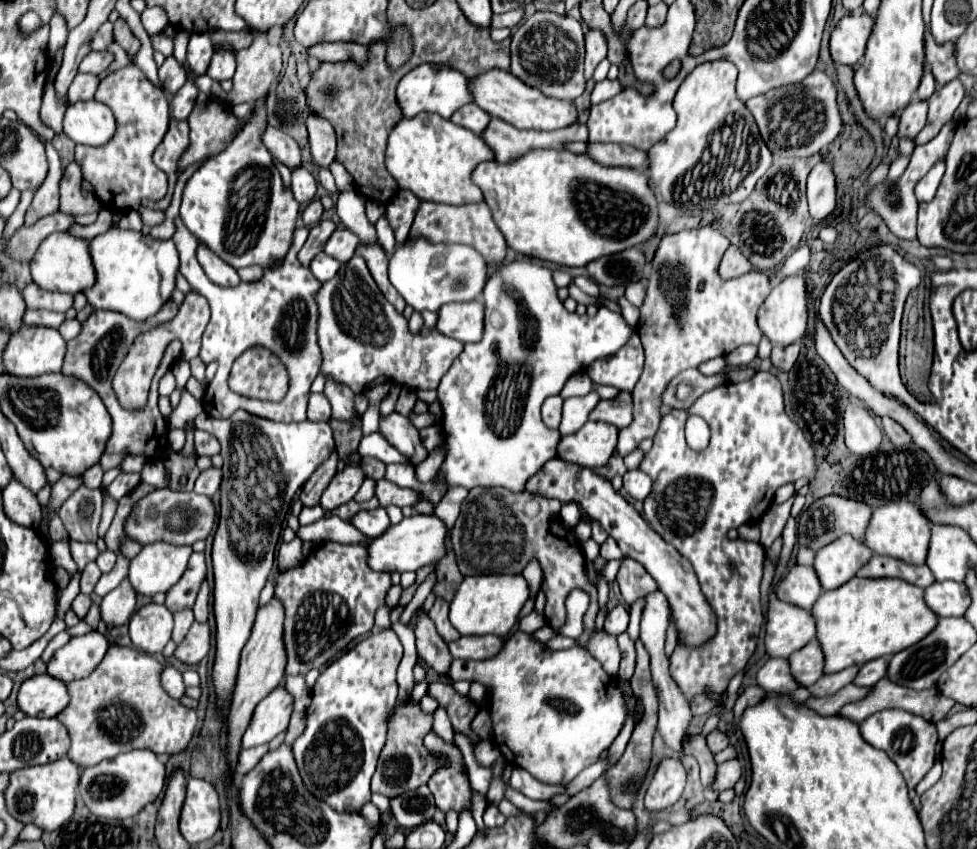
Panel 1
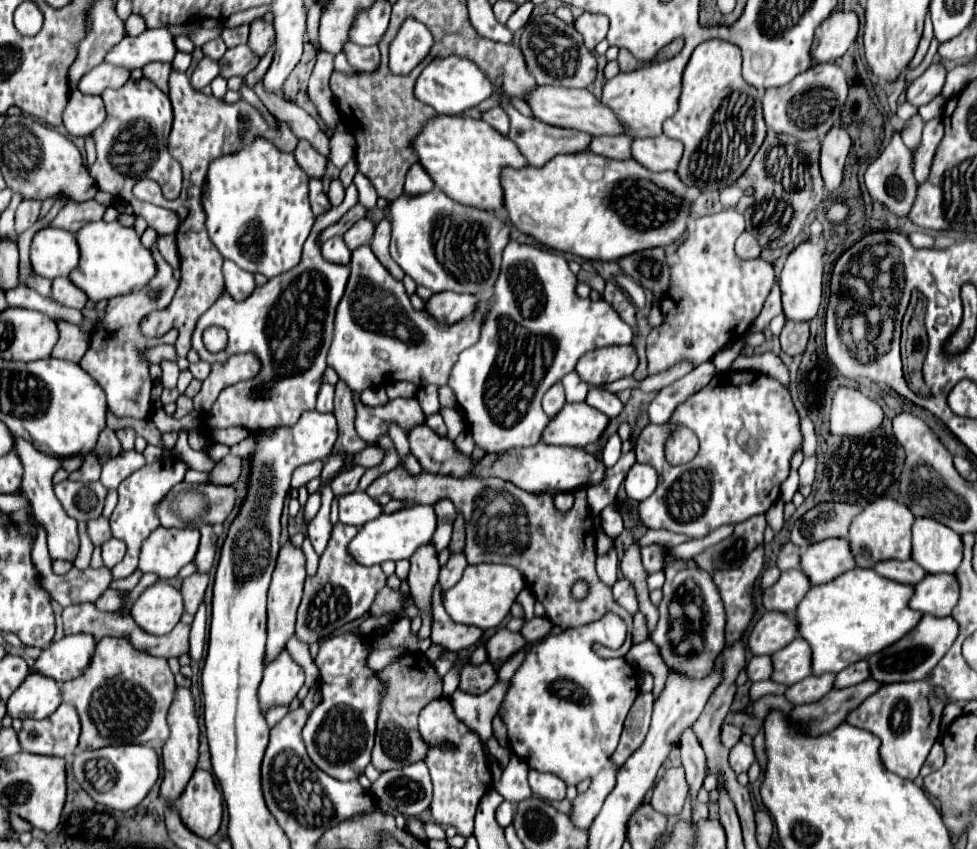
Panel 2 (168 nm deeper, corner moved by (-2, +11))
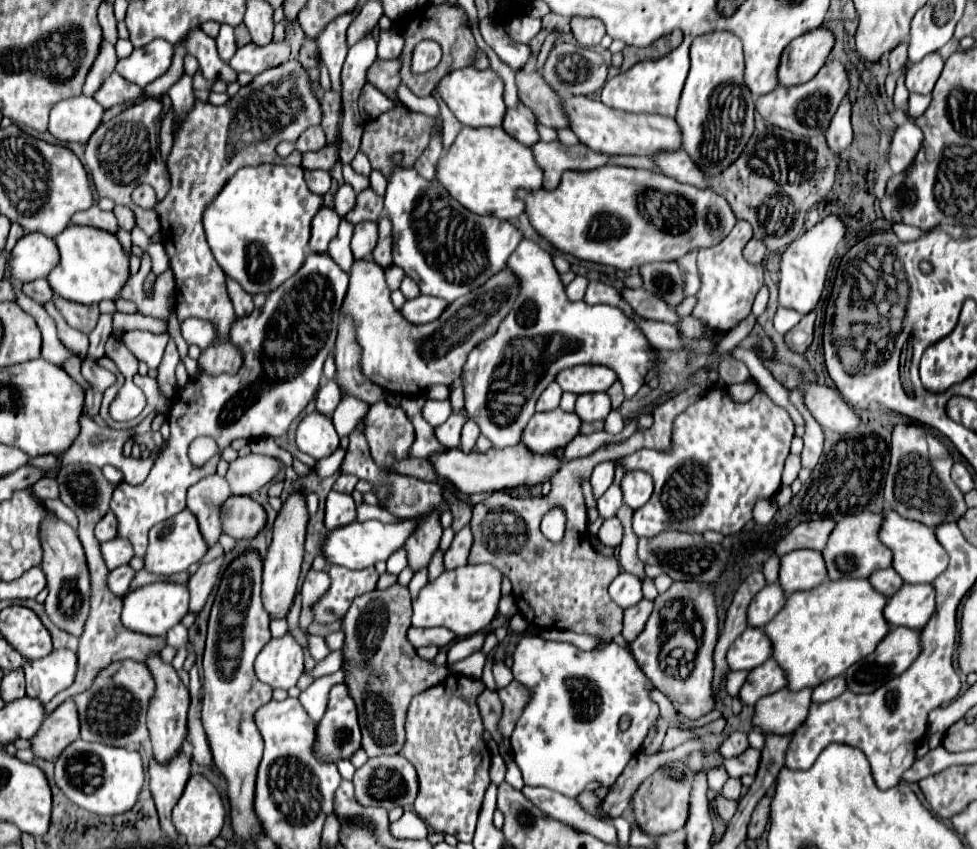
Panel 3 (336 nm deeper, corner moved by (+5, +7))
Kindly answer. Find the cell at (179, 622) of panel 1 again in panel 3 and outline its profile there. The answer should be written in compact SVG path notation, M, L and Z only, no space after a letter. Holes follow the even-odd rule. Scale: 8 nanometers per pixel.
M218 557L210 563L202 563L198 567L198 571L190 577L188 587L190 587L190 611L192 613L198 613L204 607L204 603L208 601L212 589L218 583L222 565L224 565L224 557Z

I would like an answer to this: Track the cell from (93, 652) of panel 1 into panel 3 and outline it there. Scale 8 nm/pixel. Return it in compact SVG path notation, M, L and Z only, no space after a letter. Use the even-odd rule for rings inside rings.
M56 649L48 657L24 663L26 695L44 705L60 691L70 687L76 677L76 653L70 649Z

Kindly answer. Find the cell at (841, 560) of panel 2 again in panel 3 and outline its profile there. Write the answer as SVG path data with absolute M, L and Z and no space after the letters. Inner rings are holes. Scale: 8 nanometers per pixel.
M798 549L780 557L778 585L786 593L814 589L828 579L826 565L820 551Z

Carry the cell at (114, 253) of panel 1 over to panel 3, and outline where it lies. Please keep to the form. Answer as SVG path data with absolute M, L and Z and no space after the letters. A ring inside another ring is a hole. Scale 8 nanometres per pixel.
M70 225L58 237L54 237L60 249L60 263L50 271L48 283L52 291L74 303L100 303L104 299L116 299L130 277L128 257L118 241L108 231L84 225Z

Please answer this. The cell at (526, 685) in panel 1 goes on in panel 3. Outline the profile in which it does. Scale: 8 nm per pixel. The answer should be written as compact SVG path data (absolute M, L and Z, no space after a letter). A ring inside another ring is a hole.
M526 629L514 651L512 673L516 681L524 683L532 691L532 699L510 737L514 761L522 771L524 783L530 787L546 787L564 793L566 797L578 797L592 779L600 781L602 785L612 785L628 761L640 753L648 729L658 717L658 705L650 699L654 685L650 685L648 677L638 669L630 649L620 647L618 643L610 643L598 651L586 653L572 643L548 641ZM622 715L632 717L632 723L626 731L620 731L618 727Z

